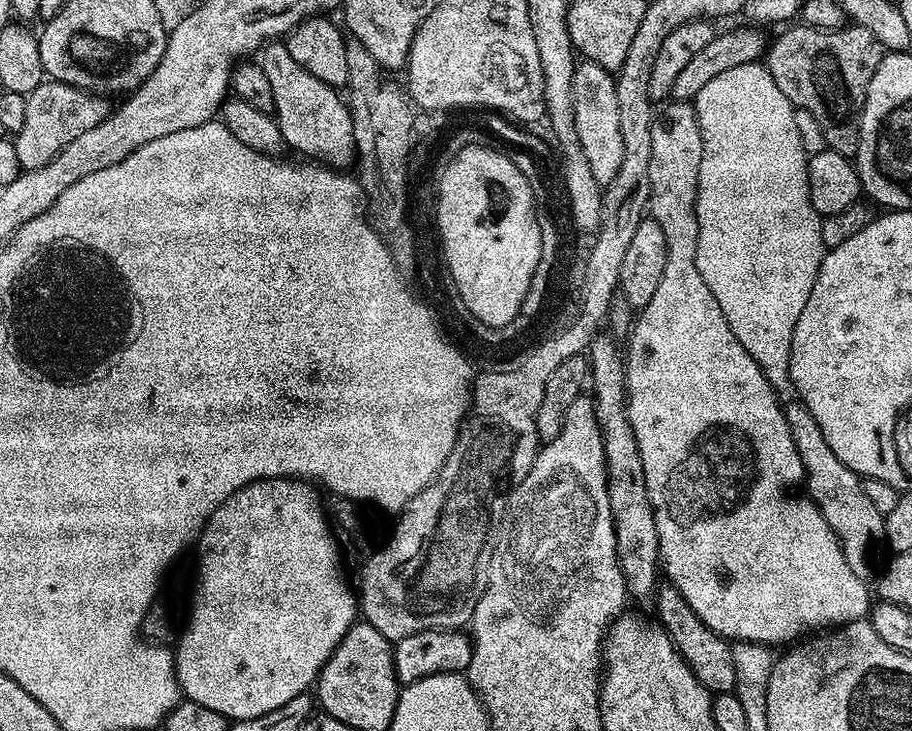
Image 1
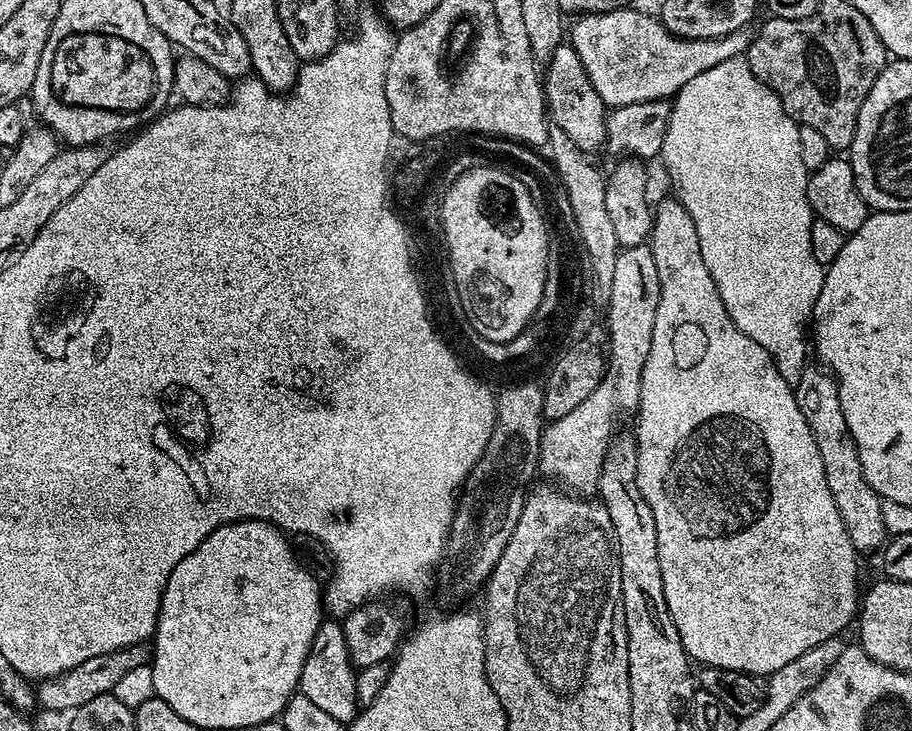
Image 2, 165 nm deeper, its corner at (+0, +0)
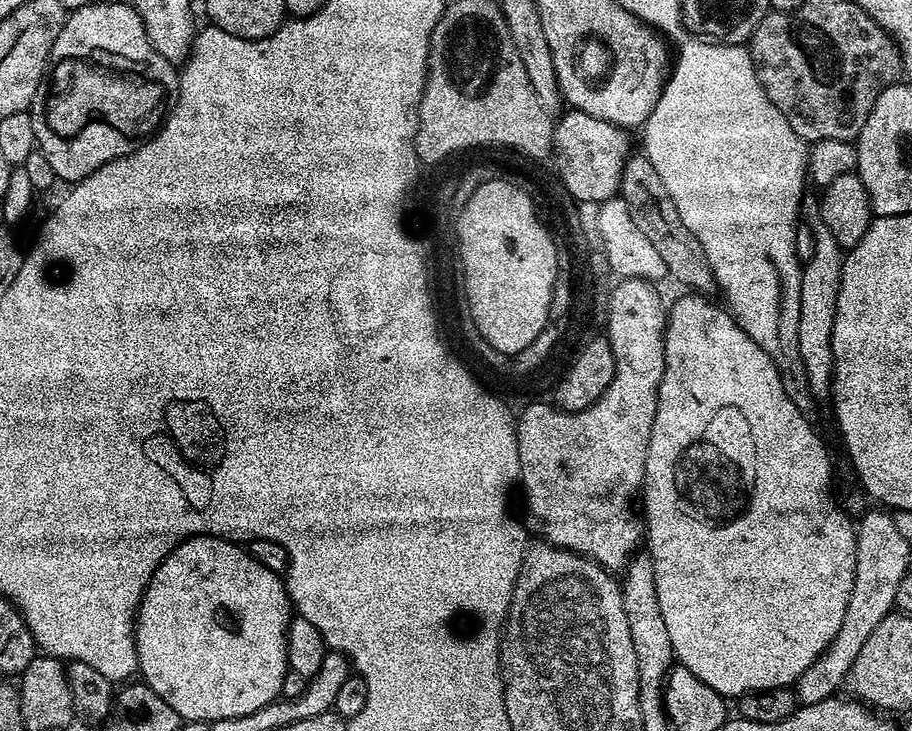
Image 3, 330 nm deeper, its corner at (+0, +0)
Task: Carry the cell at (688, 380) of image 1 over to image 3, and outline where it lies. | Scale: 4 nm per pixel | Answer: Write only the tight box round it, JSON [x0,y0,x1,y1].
[642,294,856,698]

